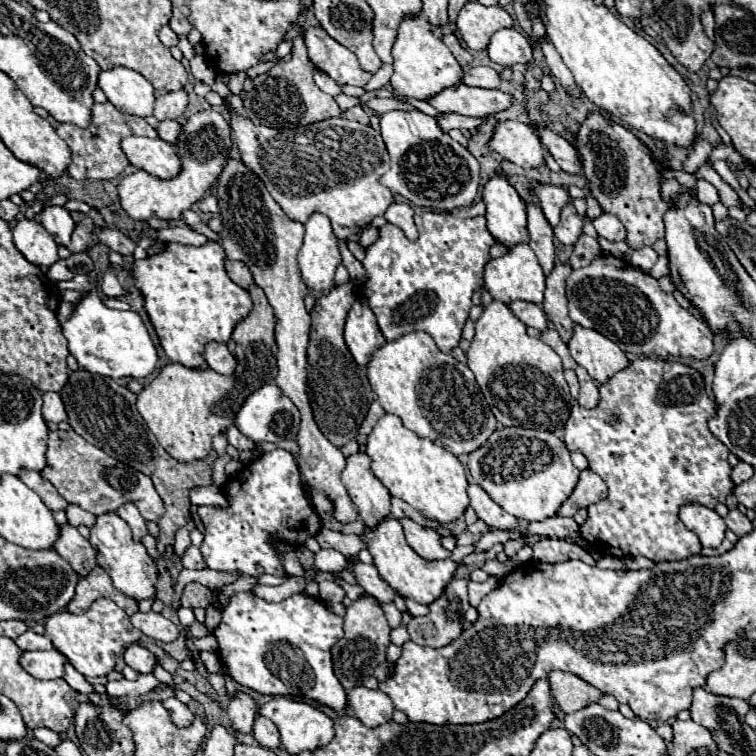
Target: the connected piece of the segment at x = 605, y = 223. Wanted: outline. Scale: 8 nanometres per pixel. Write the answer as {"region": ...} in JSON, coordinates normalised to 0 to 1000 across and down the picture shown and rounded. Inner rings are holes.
{"region":[[[795,283],[792,288],[784,291],[784,299],[790,304],[790,310],[800,317],[827,317],[827,302],[819,294],[819,288],[813,288],[811,283]]]}

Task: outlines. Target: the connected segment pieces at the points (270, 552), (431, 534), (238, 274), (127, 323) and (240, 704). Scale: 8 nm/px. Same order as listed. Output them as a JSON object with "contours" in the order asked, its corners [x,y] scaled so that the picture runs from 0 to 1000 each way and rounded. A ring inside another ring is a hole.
{"contours":[[[[364,593],[361,598],[351,598],[327,614],[313,630],[306,630],[295,643],[300,656],[300,669],[263,669],[261,680],[271,696],[271,712],[266,717],[266,733],[271,746],[279,754],[290,757],[321,757],[324,762],[343,762],[343,759],[364,759],[374,762],[374,730],[366,728],[366,720],[382,720],[396,725],[403,720],[406,712],[417,709],[425,701],[425,688],[414,669],[403,656],[403,646],[398,640],[396,619],[385,598],[374,593]]],[[[530,685],[528,690],[530,690],[533,701],[536,701],[538,720],[554,735],[560,735],[565,741],[583,741],[583,738],[594,735],[594,730],[581,717],[581,706],[573,698],[562,698],[562,696],[546,690],[544,685]]],[[[300,344],[298,347],[298,357],[303,362],[303,368],[319,378],[319,381],[329,381],[335,376],[335,368],[332,368],[332,360],[329,354],[321,349],[321,347],[313,347],[313,344]]],[[[126,358],[115,362],[123,377],[120,389],[115,389],[83,429],[83,442],[91,450],[91,466],[102,479],[120,495],[134,495],[144,500],[192,500],[208,484],[208,463],[202,450],[187,423],[176,410],[149,410],[142,407],[130,390],[130,369]]],[[[327,918],[308,921],[303,929],[303,937],[300,937],[300,944],[303,944],[308,966],[321,968],[321,971],[332,971],[335,952],[340,947],[340,937],[337,937],[337,929],[332,921],[327,921]]]]}

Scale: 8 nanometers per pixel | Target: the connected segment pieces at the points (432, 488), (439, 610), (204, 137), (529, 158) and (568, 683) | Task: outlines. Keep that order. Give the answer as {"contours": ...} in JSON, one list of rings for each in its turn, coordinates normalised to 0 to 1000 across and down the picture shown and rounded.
{"contours":[[[[509,548],[496,561],[485,579],[488,606],[493,608],[491,622],[504,635],[504,640],[522,656],[536,661],[560,685],[575,688],[583,696],[612,683],[620,669],[618,656],[618,630],[612,614],[589,593],[573,587],[570,582],[554,579],[549,571],[533,563],[530,553],[522,548]]],[[[599,762],[589,783],[567,799],[567,812],[560,817],[544,817],[538,833],[549,852],[583,857],[597,852],[612,836],[618,794],[618,765]]],[[[269,146],[250,153],[242,164],[242,177],[234,188],[234,204],[239,209],[242,225],[226,238],[200,235],[194,228],[181,225],[157,241],[157,267],[168,286],[179,294],[194,294],[197,288],[231,291],[242,278],[250,278],[263,262],[269,262],[279,243],[290,235],[300,204],[306,196],[306,169],[298,156],[284,146]]],[[[668,159],[657,167],[649,188],[649,198],[663,209],[689,222],[721,220],[721,198],[700,164],[684,159]]],[[[731,886],[726,892],[726,905],[729,905],[729,921],[747,944],[763,942],[771,934],[787,931],[795,923],[795,915],[790,910],[742,886]]]]}

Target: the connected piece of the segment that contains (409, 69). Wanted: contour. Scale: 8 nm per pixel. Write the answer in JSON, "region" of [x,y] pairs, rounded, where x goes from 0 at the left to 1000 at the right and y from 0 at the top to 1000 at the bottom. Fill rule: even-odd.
{"region":[[[560,21],[538,24],[528,34],[525,53],[520,58],[520,101],[515,106],[525,130],[565,132],[581,124],[581,119],[612,111],[612,90],[599,77],[594,63],[575,50],[567,29]]]}

